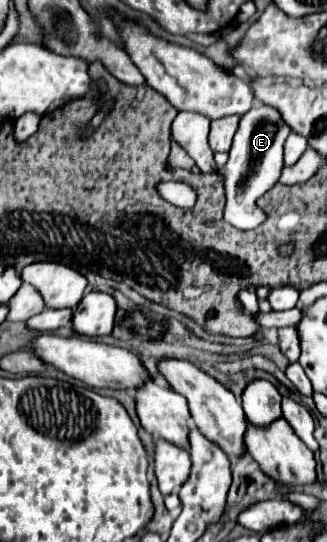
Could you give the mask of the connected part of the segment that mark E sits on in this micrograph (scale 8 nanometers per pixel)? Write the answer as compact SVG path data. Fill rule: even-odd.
M257 104L247 114L243 114L239 130L233 138L233 146L229 150L229 160L223 168L219 168L227 194L225 220L235 228L253 230L267 220L267 214L255 202L279 182L283 170L283 144L289 134L291 128L283 122L283 118L279 118L279 112L271 106Z

